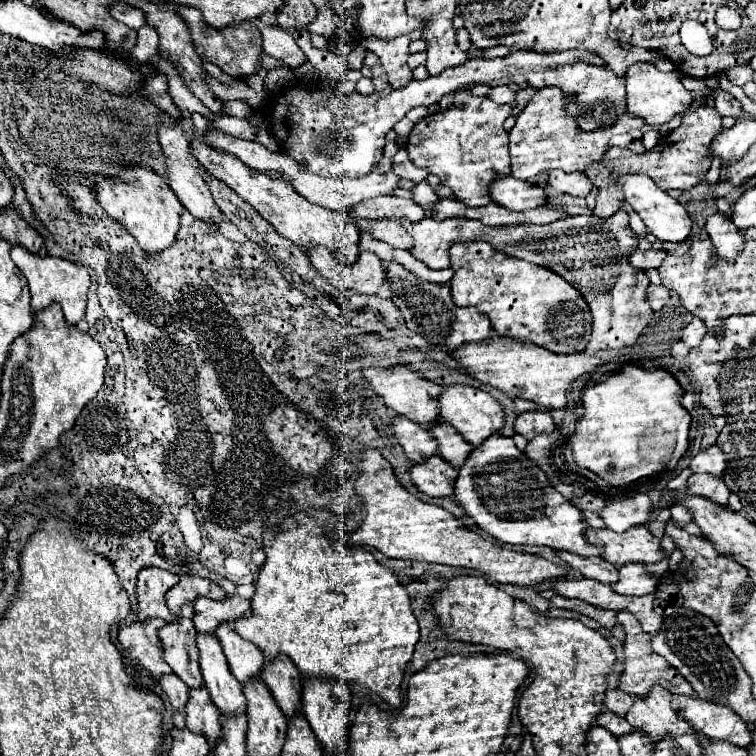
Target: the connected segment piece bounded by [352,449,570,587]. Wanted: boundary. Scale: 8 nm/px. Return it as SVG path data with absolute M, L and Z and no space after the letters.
M366 449L362 453L362 475L356 481L356 493L364 501L366 519L362 527L352 535L354 545L370 545L390 559L412 559L426 563L442 563L454 567L468 567L488 575L496 583L510 583L518 587L534 587L542 581L556 581L568 577L566 567L558 567L540 555L510 551L486 539L478 531L468 529L460 519L438 505L430 505L410 495L396 479L390 463L380 463L378 449Z

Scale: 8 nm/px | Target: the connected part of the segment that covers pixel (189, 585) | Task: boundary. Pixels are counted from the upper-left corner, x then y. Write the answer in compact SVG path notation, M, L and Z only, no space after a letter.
M184 575L180 577L180 581L166 593L166 605L168 609L172 609L172 613L178 617L178 609L186 603L186 601L194 601L194 597L204 595L210 599L224 599L226 593L220 585L216 585L210 579L198 577L198 575Z

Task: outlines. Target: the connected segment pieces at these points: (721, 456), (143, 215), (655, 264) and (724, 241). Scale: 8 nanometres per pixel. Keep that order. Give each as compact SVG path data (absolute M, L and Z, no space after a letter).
M714 445L706 451L700 451L696 457L692 457L690 459L690 469L694 473L710 473L714 477L722 477L724 469L726 469L726 463L728 463L726 453Z
M132 165L114 177L100 179L96 183L96 199L110 217L126 225L128 233L142 249L158 253L174 243L180 227L180 211L184 211L184 207L178 197L174 197L170 185L166 185L166 179L156 175L148 165Z
M636 249L630 257L630 263L634 267L640 267L640 269L658 269L662 265L666 257L666 251L658 251L658 249L648 249L648 251L642 251L642 249Z
M714 213L706 221L706 231L716 247L718 257L734 259L744 249L744 235L724 213Z

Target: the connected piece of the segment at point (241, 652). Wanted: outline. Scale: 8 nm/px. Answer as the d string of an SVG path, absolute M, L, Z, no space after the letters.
M228 623L218 625L216 637L218 637L218 641L220 641L222 649L224 649L224 655L228 659L228 665L230 665L234 677L242 685L248 683L252 677L260 675L262 665L264 665L264 655L254 643L242 639L232 629L232 625L228 625Z

